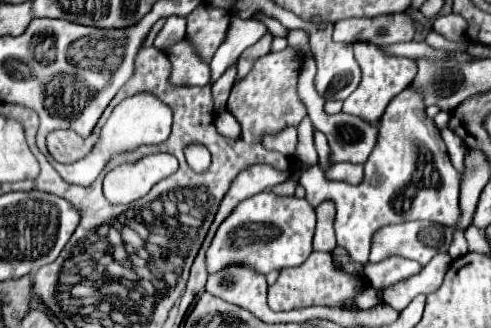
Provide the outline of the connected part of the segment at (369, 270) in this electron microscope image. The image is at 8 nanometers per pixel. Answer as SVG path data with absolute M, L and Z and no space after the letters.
M392 258L392 260L382 260L382 262L368 262L364 266L364 276L370 280L370 284L376 290L384 290L388 286L392 286L398 280L410 278L414 274L418 274L422 270L420 264L416 264L414 260L406 260L406 258Z

